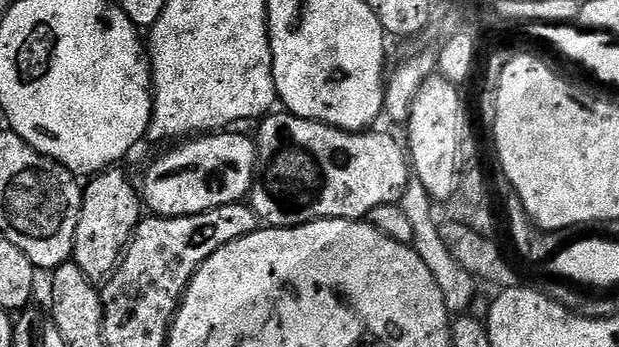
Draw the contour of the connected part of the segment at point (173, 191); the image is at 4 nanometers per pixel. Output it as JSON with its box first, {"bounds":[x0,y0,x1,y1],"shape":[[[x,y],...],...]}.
{"bounds":[140,132,258,218],"shape":[[[214,132],[209,136],[198,136],[193,140],[183,141],[175,150],[158,158],[146,170],[146,179],[140,182],[140,194],[144,206],[151,215],[160,218],[179,218],[192,216],[200,212],[208,212],[212,208],[220,208],[224,204],[241,202],[249,195],[250,186],[254,182],[254,166],[258,163],[258,148],[253,137],[246,134],[230,134],[234,132]]]}

